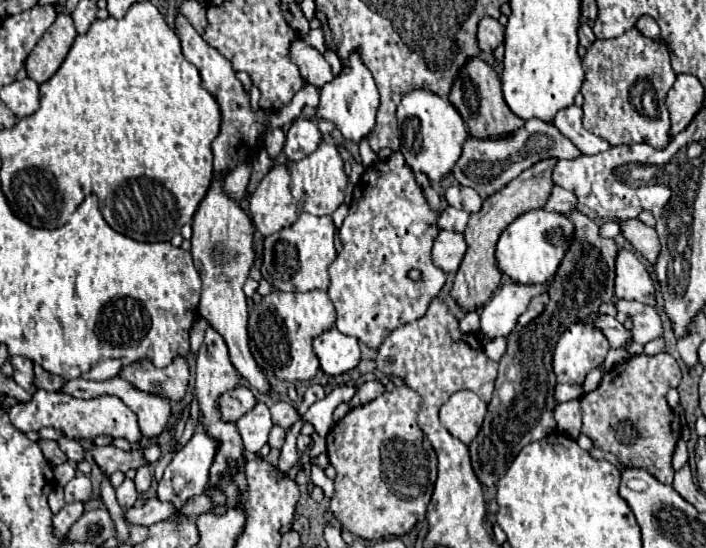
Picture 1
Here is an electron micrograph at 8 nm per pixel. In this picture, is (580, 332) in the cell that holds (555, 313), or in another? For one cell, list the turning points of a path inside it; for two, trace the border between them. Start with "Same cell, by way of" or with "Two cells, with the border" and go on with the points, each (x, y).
Two cells, with the border (556, 384), (556, 375), (552, 366), (552, 354), (564, 330), (567, 330), (571, 325), (575, 325), (575, 323), (583, 321)

